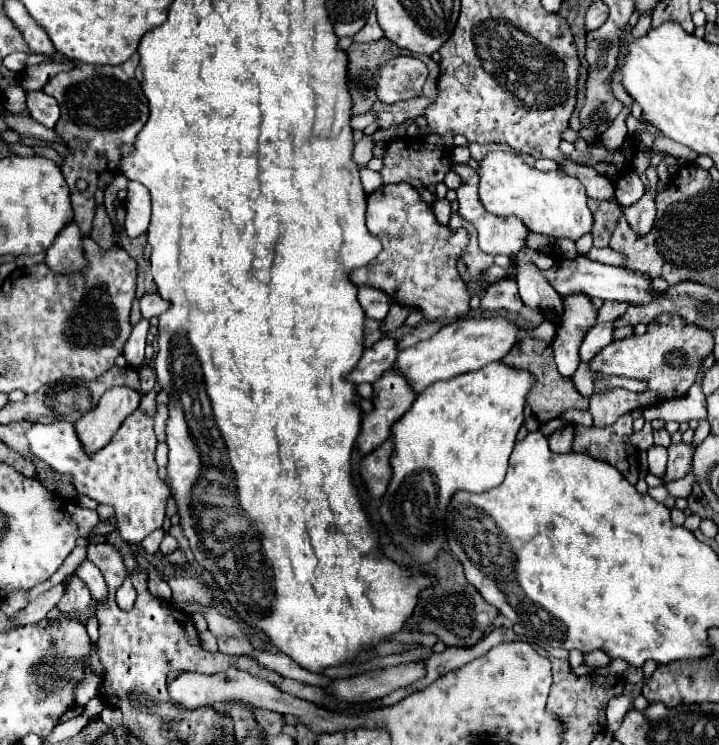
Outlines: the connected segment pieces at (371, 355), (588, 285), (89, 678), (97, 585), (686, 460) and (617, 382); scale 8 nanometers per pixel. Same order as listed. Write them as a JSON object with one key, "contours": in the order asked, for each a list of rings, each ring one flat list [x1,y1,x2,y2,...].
{"contours":[[[384,337,376,341,372,347,364,349,358,365,346,375,346,379,350,383,374,383,384,371,392,367,396,355,398,355,396,341]],[[582,255,576,259,558,259,550,269,542,271,542,277,560,293,562,297,568,297,572,293,584,293,590,299,602,299,602,301,640,301,640,303,650,303,658,295,650,293,650,279,646,275,628,271,624,267,612,267,604,263,590,261]],[[88,673,84,677,84,681,80,681,78,689,76,689,76,705,86,705,92,697,98,697,100,693,100,677,96,677,94,673]],[[84,559,84,561,78,565,76,575,88,585,88,589,90,589,90,593,92,593,92,597,94,597,96,601,100,601,100,599,106,597,104,577,102,577,102,573,100,573,88,559]],[[686,443,670,445,668,447,668,465,666,465,666,473,662,475,662,483,682,479,690,471,692,455,694,455,692,445,686,445]],[[610,377,610,379,600,379,596,381,596,389,625,388,633,392,644,392,648,387,647,382,639,381,627,377]]]}

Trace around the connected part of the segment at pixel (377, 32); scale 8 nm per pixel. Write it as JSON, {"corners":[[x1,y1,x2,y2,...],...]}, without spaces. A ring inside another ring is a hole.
{"corners":[[373,9,364,27,354,36,354,40,355,42,365,43,371,40,376,41,382,37,384,37,384,32,378,25,376,11]]}

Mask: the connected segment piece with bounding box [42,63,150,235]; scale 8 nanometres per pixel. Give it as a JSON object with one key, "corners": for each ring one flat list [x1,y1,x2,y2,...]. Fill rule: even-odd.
{"corners":[[78,63,74,69,54,75,42,91,46,95,52,95,60,105,60,119,56,123,56,133,62,137,68,149,68,155,64,157,62,163,62,171,66,165,64,179,70,187,74,221,78,223,80,233,88,235,96,211,94,193,96,189,104,191,120,173,118,171,122,159,120,147,124,143,132,145,136,141,136,135,148,121,148,113,150,113,148,101,140,83,132,75,126,75,122,65,96,67,96,65],[78,177,88,181,86,193,78,193,76,189,74,183]]}

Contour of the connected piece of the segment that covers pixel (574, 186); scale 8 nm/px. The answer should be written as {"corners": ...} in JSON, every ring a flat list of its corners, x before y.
{"corners":[[490,151,478,163,478,197,484,209,498,217,514,215,532,233,540,233,552,239,568,237,580,239,592,229,592,213,586,205,588,197,580,181,564,171,538,171,522,161,520,155,510,151]]}

